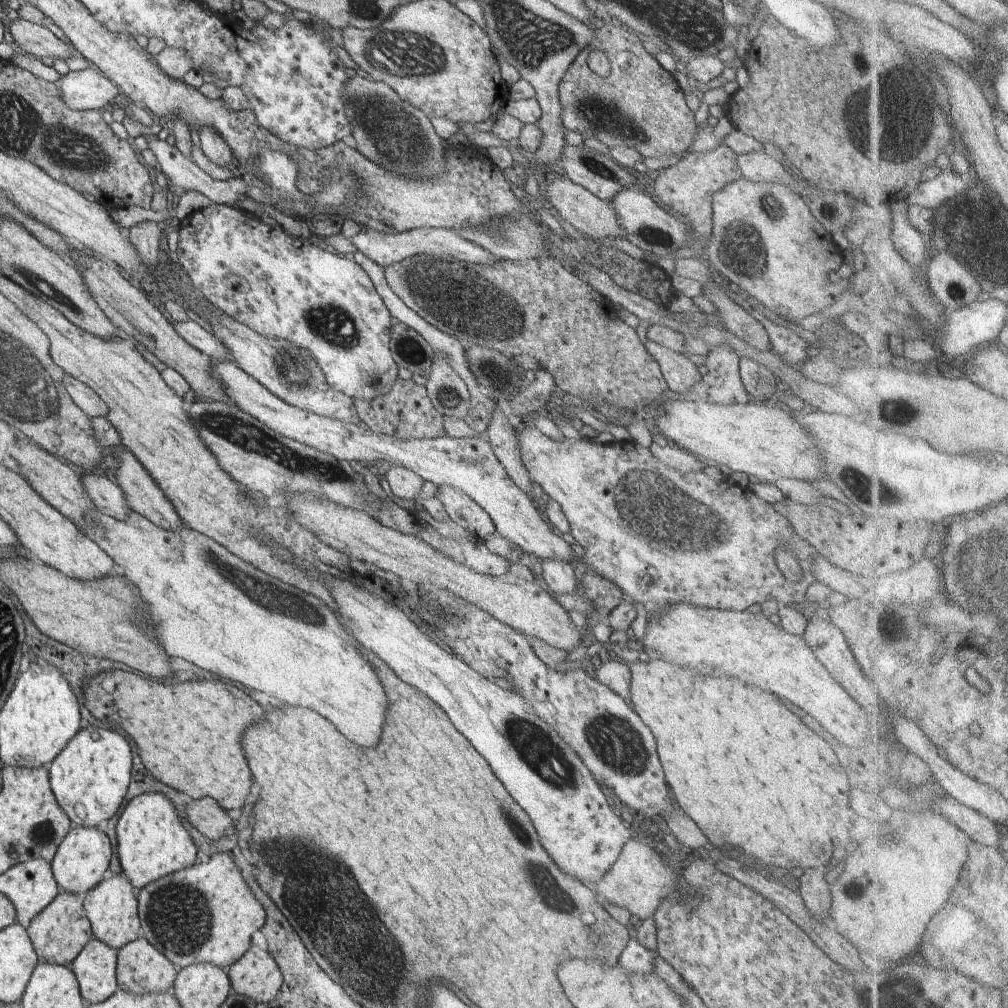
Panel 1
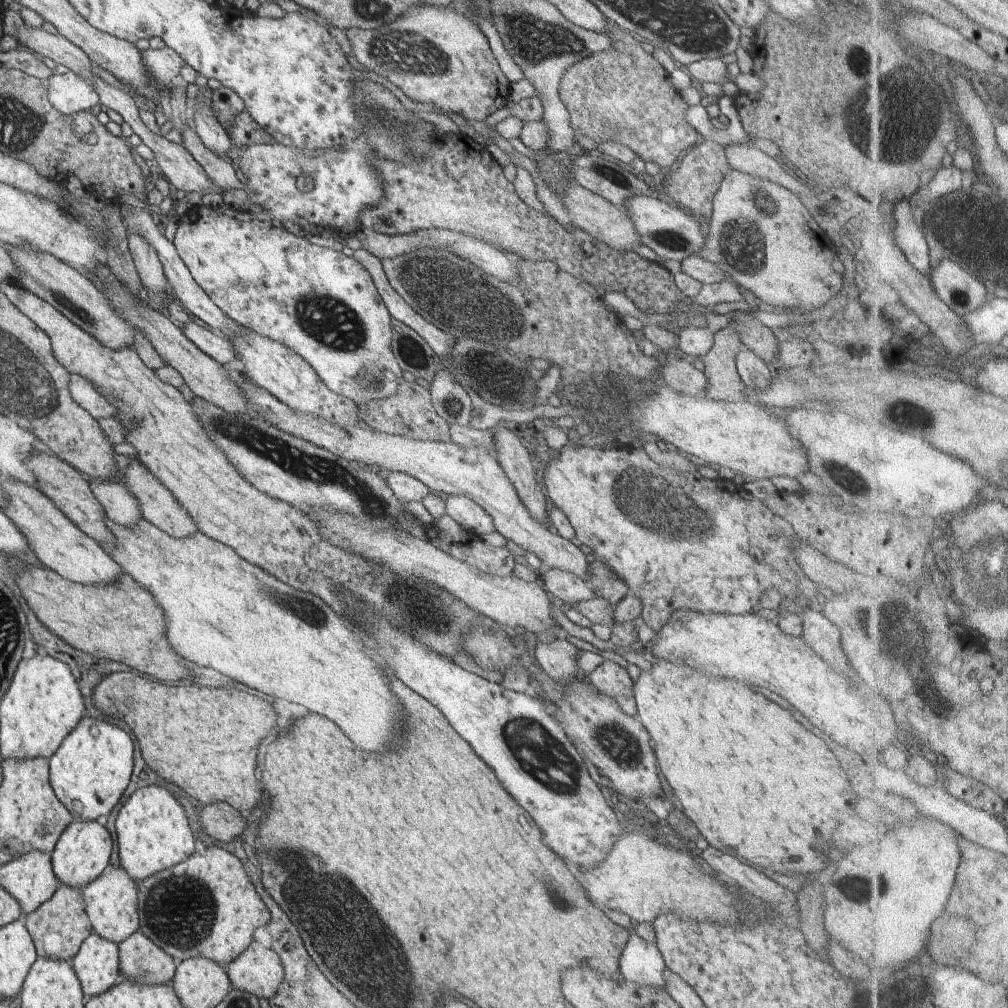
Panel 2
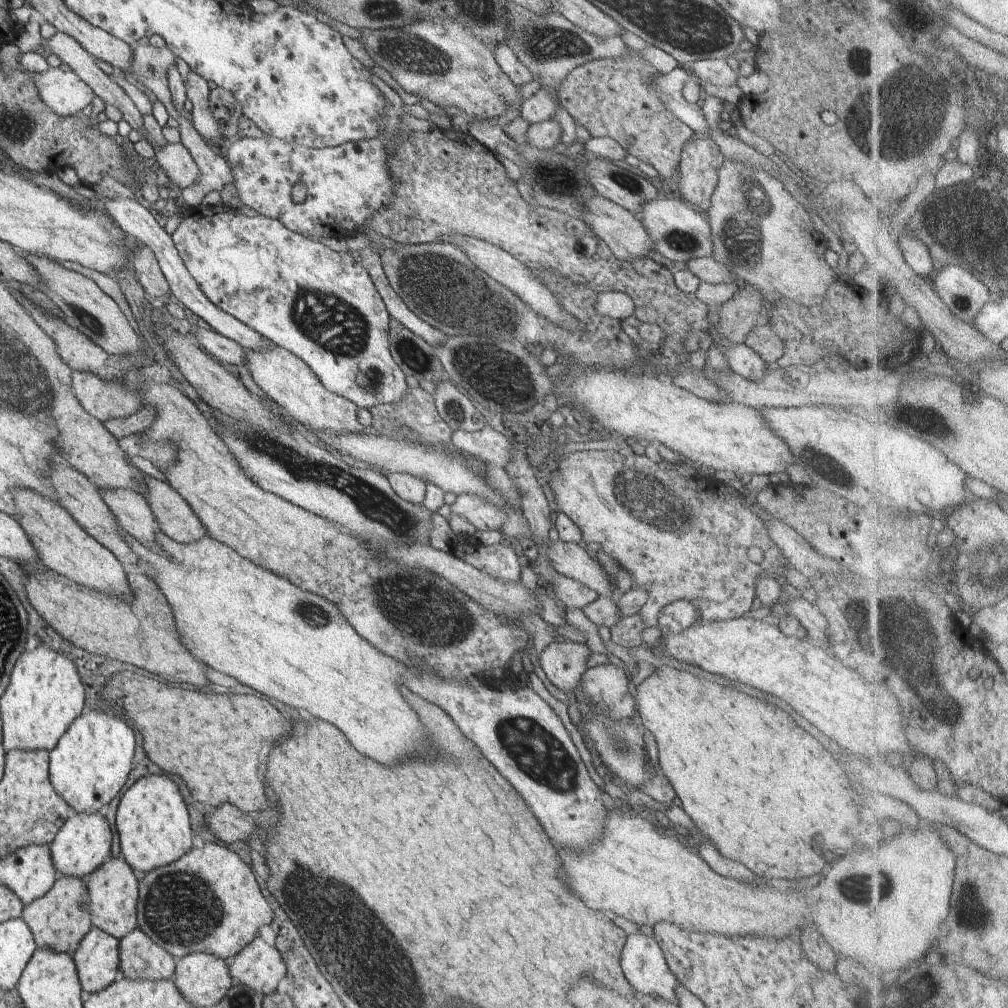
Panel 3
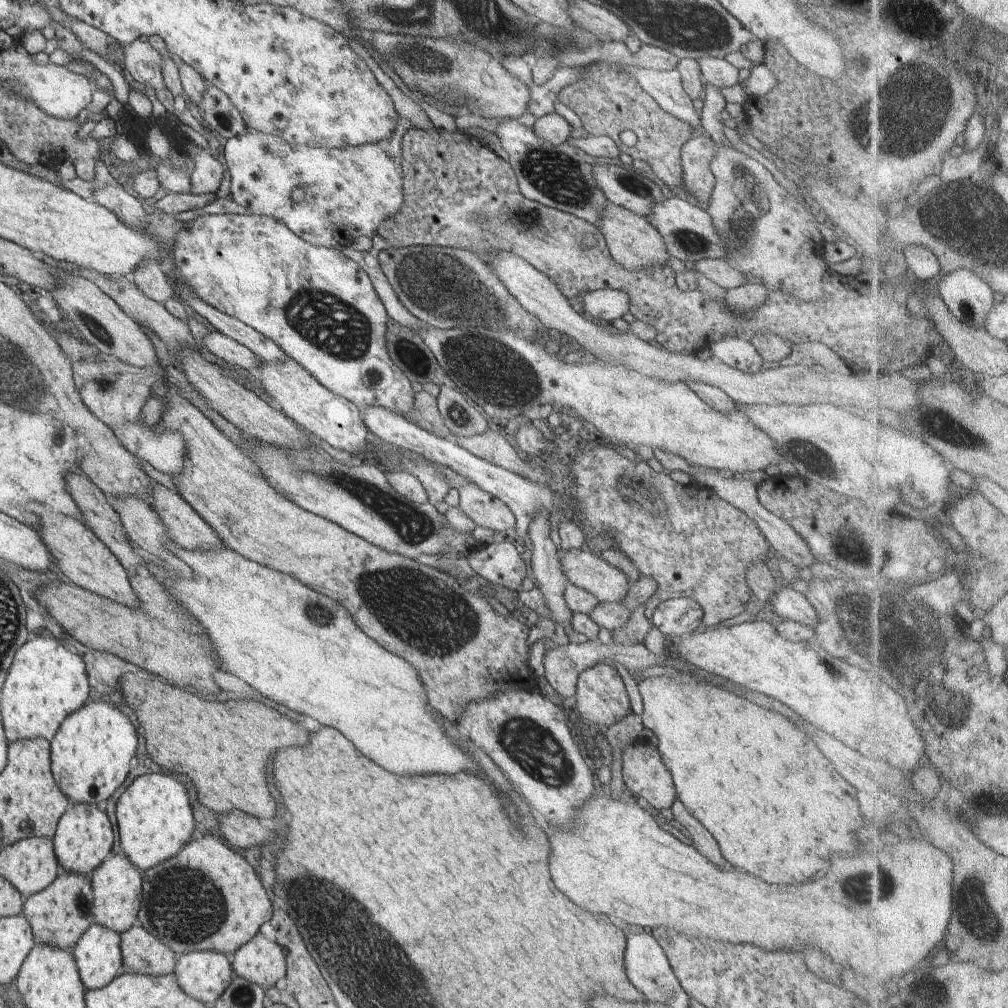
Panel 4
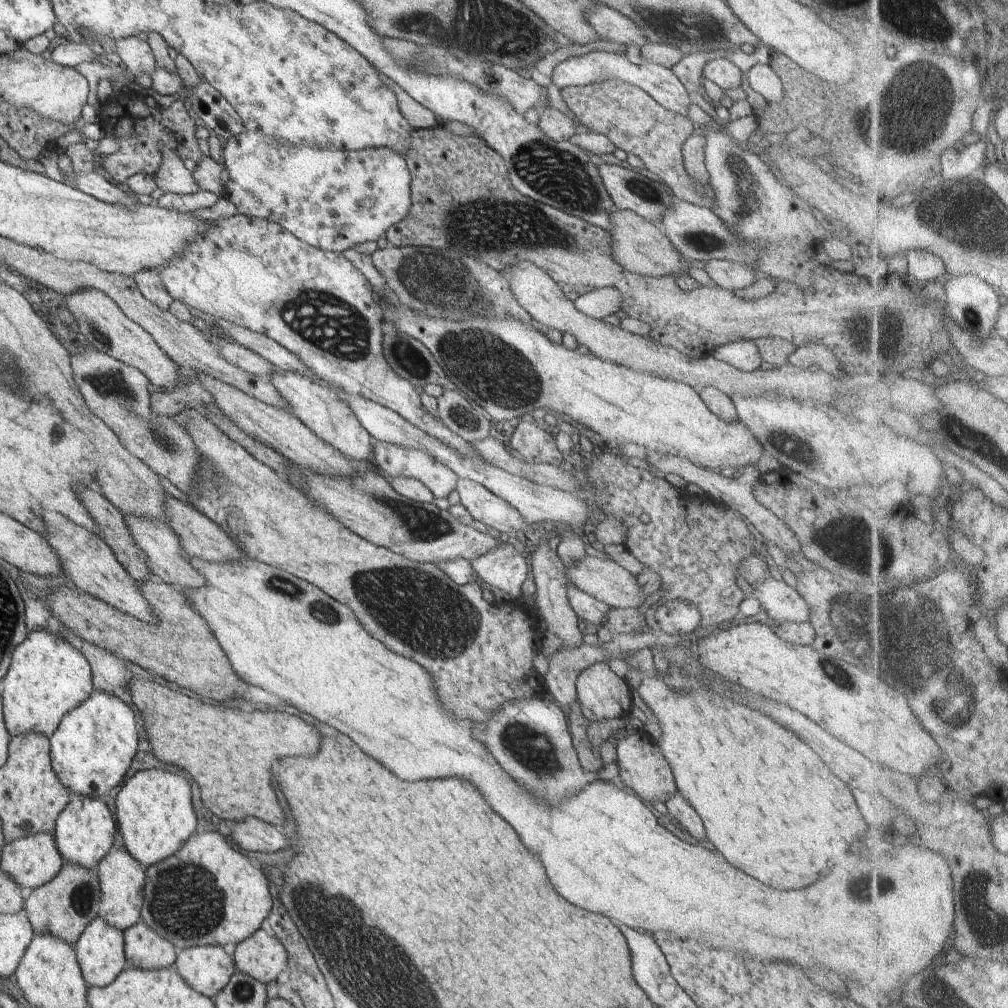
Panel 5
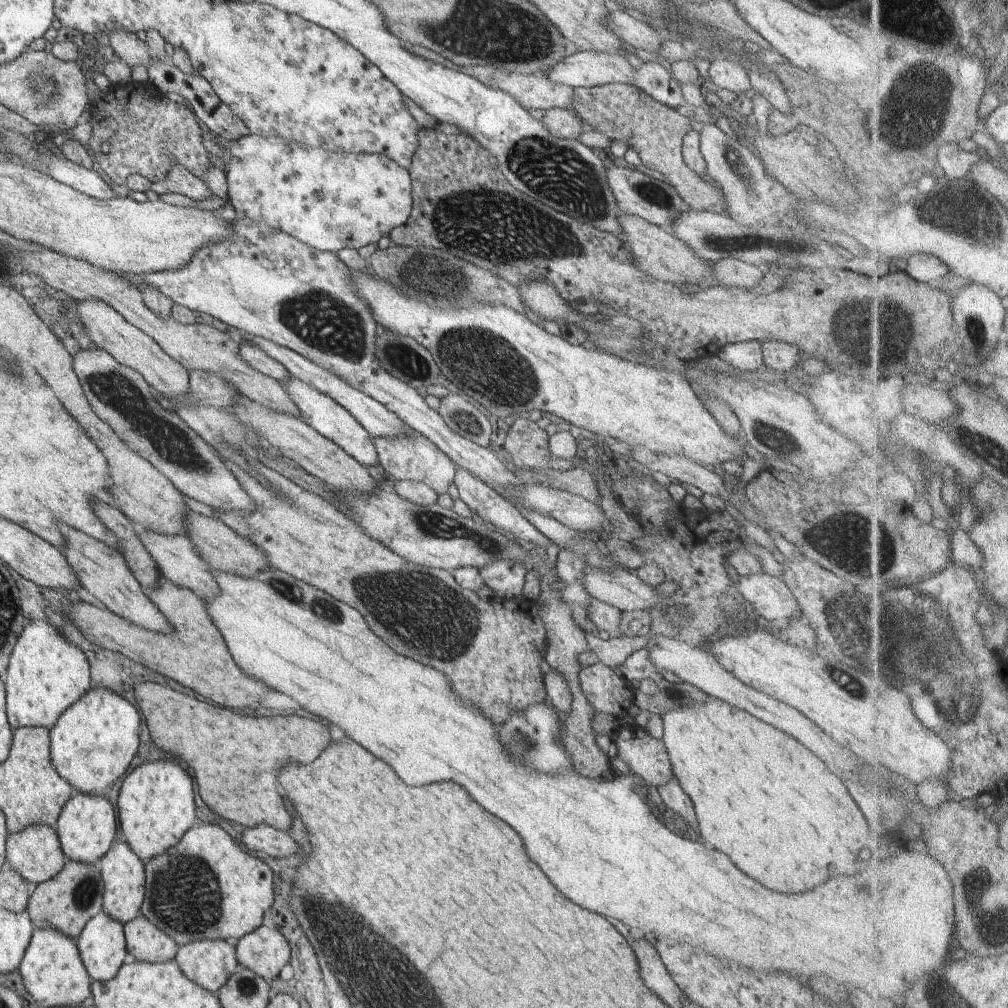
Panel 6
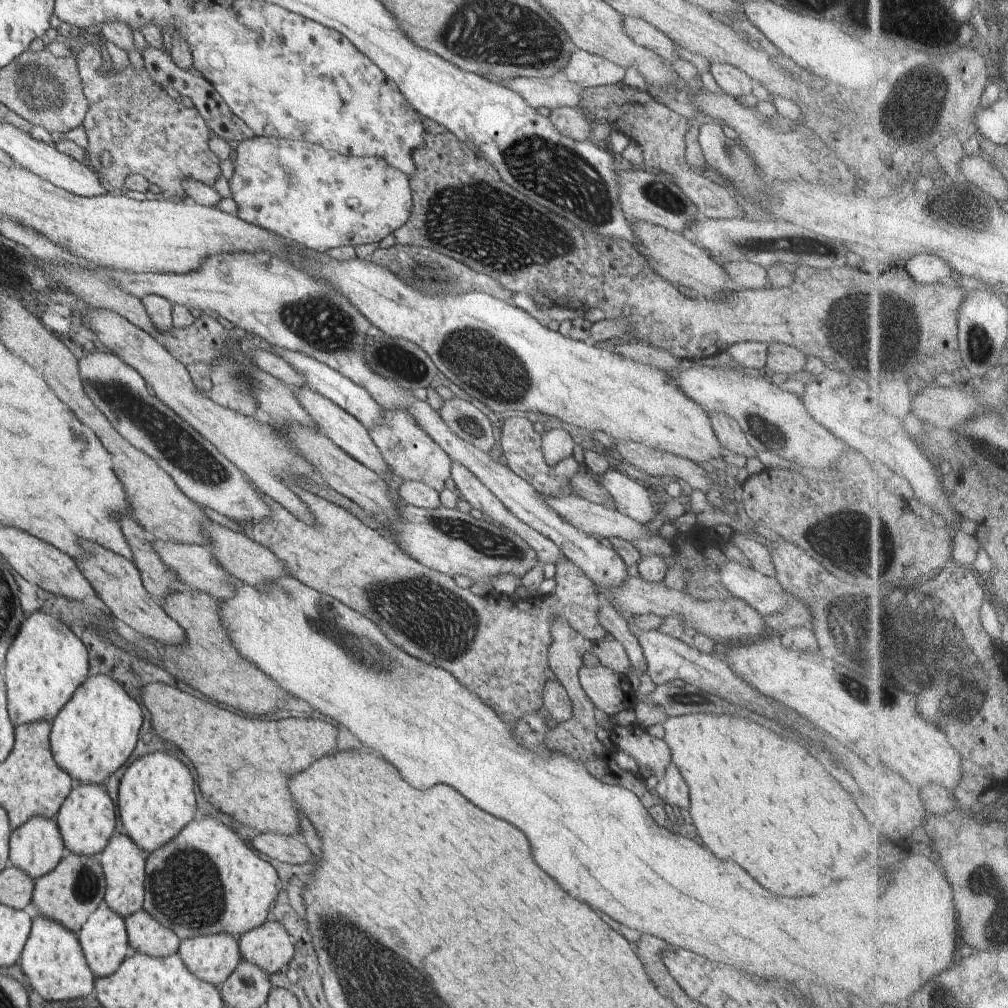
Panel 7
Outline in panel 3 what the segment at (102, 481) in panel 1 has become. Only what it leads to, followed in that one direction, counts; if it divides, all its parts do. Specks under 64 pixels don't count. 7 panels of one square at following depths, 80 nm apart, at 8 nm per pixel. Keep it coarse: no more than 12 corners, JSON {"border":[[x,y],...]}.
{"border":[[97,487],[114,520],[143,545],[158,548],[159,528],[134,489]]}

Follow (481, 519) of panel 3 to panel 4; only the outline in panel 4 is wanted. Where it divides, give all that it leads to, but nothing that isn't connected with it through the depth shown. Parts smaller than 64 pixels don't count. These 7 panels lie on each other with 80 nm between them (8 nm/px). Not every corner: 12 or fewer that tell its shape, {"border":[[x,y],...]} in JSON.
{"border":[[468,482],[459,506],[476,525],[510,536],[514,513],[496,497]]}

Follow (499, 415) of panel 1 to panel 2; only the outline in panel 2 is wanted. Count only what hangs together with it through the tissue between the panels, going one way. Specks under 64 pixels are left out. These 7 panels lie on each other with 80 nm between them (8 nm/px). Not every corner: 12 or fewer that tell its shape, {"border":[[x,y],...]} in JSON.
{"border":[[492,430],[497,460],[523,505],[548,526],[546,498],[521,432]]}

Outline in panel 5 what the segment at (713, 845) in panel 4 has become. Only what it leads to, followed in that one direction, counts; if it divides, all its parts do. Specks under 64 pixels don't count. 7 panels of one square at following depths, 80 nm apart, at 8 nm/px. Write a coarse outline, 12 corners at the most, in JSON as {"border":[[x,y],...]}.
{"border":[[678,792],[666,802],[668,813],[700,844],[716,850],[702,819]]}

